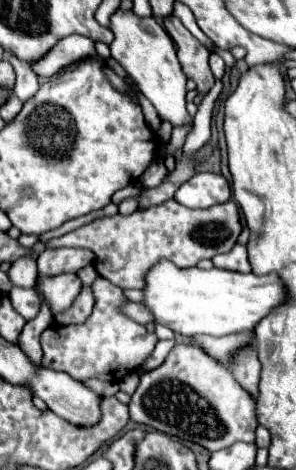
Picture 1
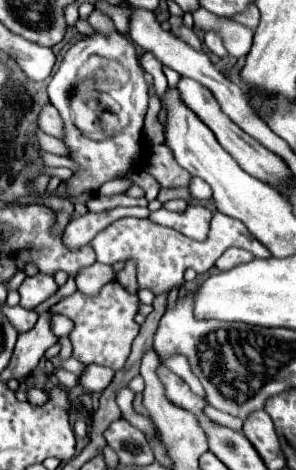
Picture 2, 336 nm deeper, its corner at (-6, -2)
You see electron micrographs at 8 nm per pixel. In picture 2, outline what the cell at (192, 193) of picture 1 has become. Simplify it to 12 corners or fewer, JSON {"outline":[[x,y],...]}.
{"outline":[[190,201],[182,213],[162,207],[150,219],[190,239],[206,239],[212,209]]}

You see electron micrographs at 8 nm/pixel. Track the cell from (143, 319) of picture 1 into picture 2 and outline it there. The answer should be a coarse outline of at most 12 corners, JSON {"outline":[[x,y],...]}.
{"outline":[[184,355],[160,359],[160,365],[180,375],[196,395],[204,389]]}

